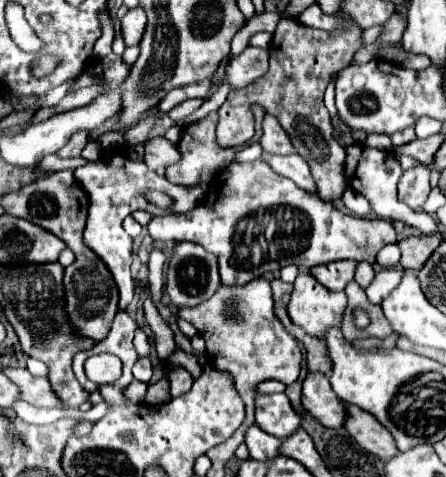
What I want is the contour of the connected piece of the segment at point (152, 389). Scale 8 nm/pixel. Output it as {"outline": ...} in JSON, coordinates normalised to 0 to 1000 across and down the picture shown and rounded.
{"outline":[[[341,805],[341,809],[332,809],[332,826],[327,826],[332,847],[368,847],[372,839],[381,839],[377,805]]]}

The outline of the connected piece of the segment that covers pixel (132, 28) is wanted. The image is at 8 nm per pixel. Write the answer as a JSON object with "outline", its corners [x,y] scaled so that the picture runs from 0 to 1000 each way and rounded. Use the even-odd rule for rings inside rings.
{"outline":[[[296,17],[287,21],[287,29],[269,42],[274,55],[274,75],[283,96],[309,96],[318,75],[323,75],[323,59],[327,59],[327,29],[318,25],[318,17]]]}

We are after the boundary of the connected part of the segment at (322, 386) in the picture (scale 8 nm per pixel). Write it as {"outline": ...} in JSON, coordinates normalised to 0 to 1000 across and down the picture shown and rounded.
{"outline":[[[691,780],[677,801],[677,851],[713,885],[735,897],[762,897],[771,881],[767,839],[740,813],[735,788],[722,780]]]}

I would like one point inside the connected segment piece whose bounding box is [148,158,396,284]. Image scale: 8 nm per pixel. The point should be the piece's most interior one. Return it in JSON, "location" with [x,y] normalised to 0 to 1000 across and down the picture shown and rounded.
{"location":[572,463]}

